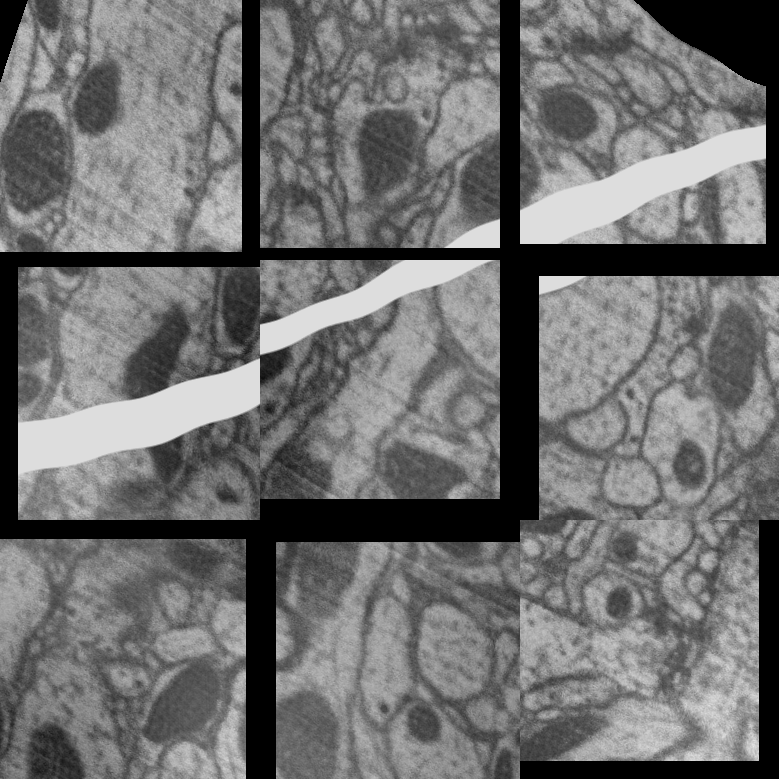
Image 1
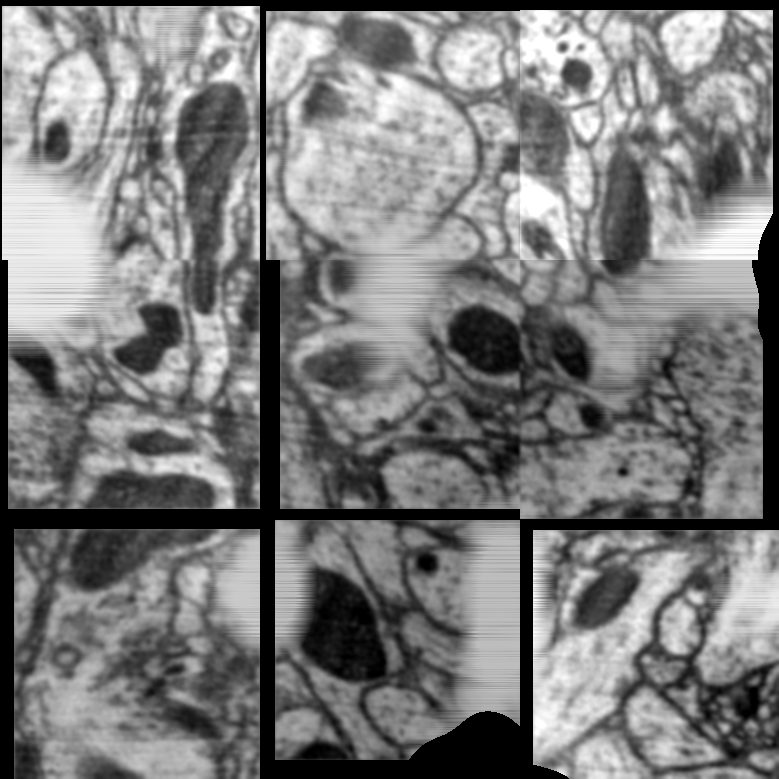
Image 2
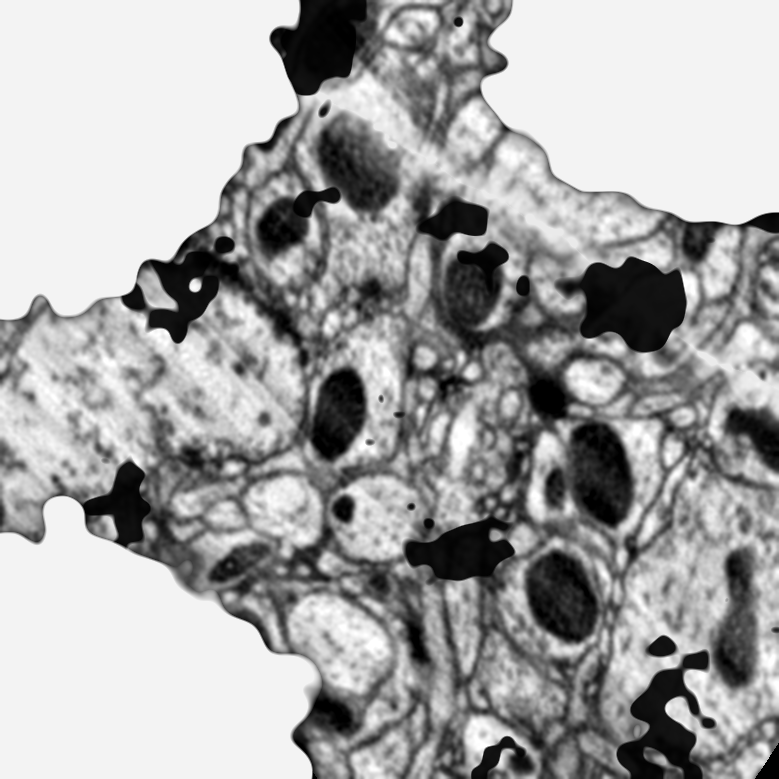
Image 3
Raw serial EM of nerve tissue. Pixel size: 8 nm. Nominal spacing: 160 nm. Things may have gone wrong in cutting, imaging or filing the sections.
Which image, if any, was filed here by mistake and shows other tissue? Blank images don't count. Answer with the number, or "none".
none

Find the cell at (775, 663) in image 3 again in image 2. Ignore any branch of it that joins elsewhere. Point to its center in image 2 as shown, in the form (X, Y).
(734, 377)

